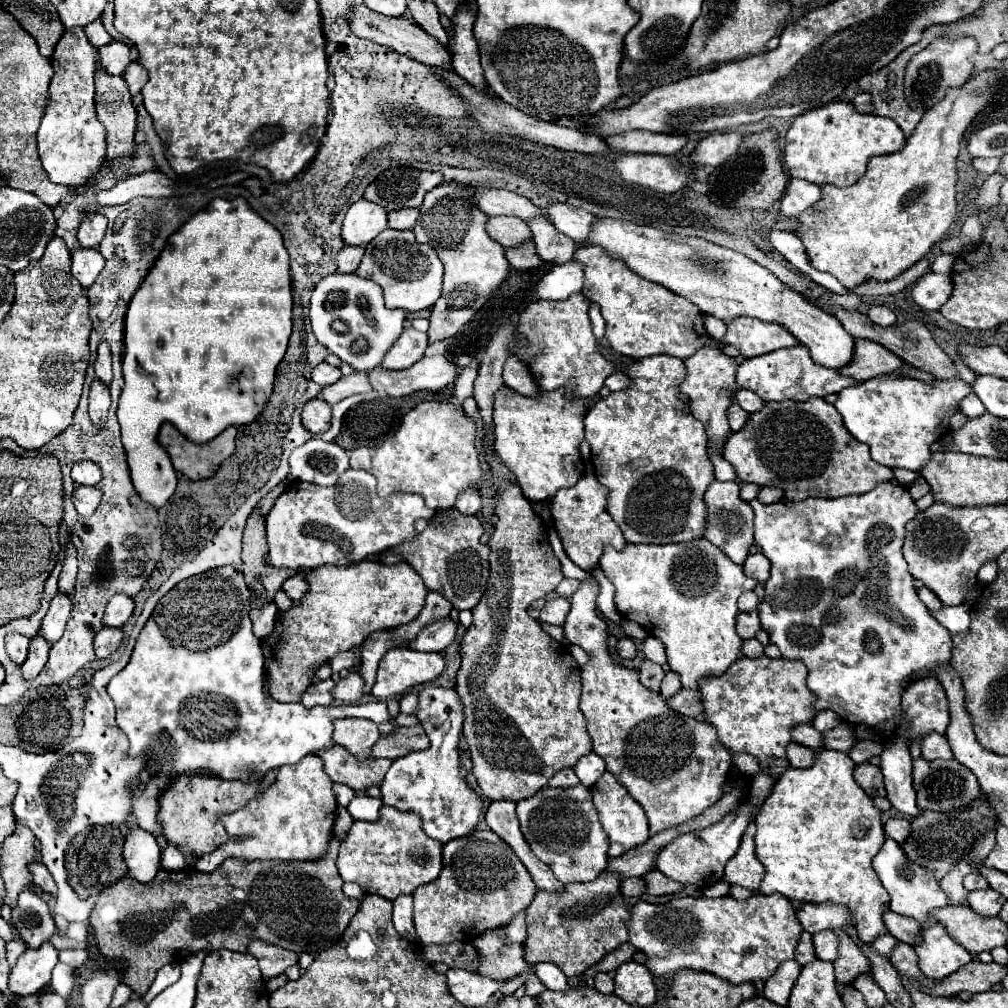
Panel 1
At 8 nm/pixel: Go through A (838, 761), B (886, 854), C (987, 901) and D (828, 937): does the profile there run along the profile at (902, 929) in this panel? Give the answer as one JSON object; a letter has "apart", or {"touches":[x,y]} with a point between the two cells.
{"A":{"touches":[882,921]},"B":{"touches":[906,917]},"C":"apart","D":"apart"}

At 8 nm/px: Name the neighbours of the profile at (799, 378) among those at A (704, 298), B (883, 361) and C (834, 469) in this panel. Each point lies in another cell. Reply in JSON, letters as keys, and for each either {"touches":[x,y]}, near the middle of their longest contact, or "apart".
{"A":{"touches":[815,361]},"B":{"touches":[848,376]},"C":{"touches":[795,399]}}

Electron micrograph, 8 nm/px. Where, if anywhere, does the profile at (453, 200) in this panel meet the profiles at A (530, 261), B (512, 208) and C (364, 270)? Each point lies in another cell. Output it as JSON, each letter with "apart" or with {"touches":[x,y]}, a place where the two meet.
{"A":{"touches":[507,259]},"B":{"touches":[478,206]},"C":{"touches":[438,257]}}

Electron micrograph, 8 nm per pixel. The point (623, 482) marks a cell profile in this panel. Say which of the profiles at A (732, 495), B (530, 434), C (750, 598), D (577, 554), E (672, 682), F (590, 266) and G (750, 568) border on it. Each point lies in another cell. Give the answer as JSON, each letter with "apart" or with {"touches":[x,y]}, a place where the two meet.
{"A":{"touches":[706,506]},"B":{"touches":[583,421]},"C":"apart","D":{"touches":[607,509]},"E":"apart","F":{"touches":[661,354]},"G":"apart"}

